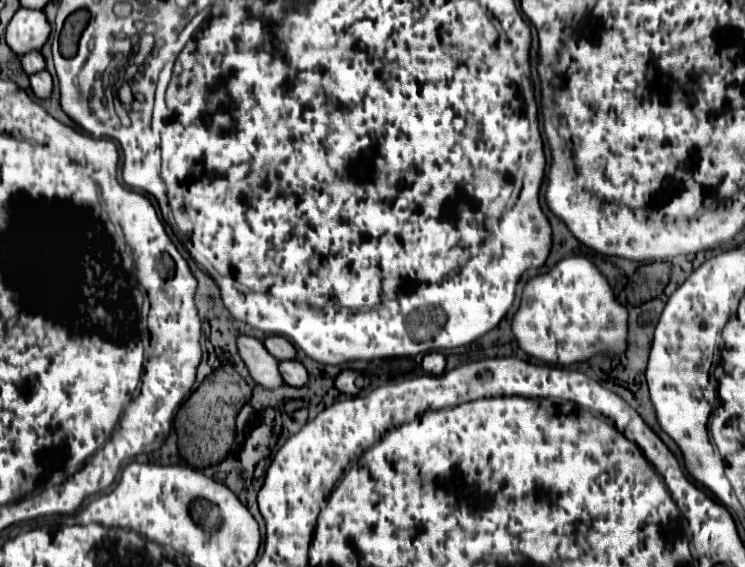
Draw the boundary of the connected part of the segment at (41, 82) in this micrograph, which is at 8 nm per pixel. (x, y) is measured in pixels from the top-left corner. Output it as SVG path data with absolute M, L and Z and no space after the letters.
M40 70L30 76L30 86L38 98L48 98L52 92L52 76L46 70Z

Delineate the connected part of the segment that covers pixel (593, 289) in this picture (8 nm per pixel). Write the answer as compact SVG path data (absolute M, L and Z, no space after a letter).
M572 256L560 260L550 272L534 276L526 282L520 310L512 320L512 332L520 344L520 348L544 362L556 364L572 364L580 360L588 360L598 352L620 354L626 350L626 332L628 332L628 312L620 306L608 286L606 278L596 270L596 266L584 256Z

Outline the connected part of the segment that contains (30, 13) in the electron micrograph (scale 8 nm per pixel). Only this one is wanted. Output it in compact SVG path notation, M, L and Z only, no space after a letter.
M20 8L6 28L6 42L18 54L40 50L50 34L50 24L42 10Z

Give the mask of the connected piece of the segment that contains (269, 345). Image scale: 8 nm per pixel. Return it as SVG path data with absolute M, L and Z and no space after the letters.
M270 336L270 338L266 338L262 344L264 344L266 350L268 350L274 358L278 358L278 360L288 360L288 358L294 358L294 356L296 356L294 346L292 346L286 338L282 338L282 336Z

